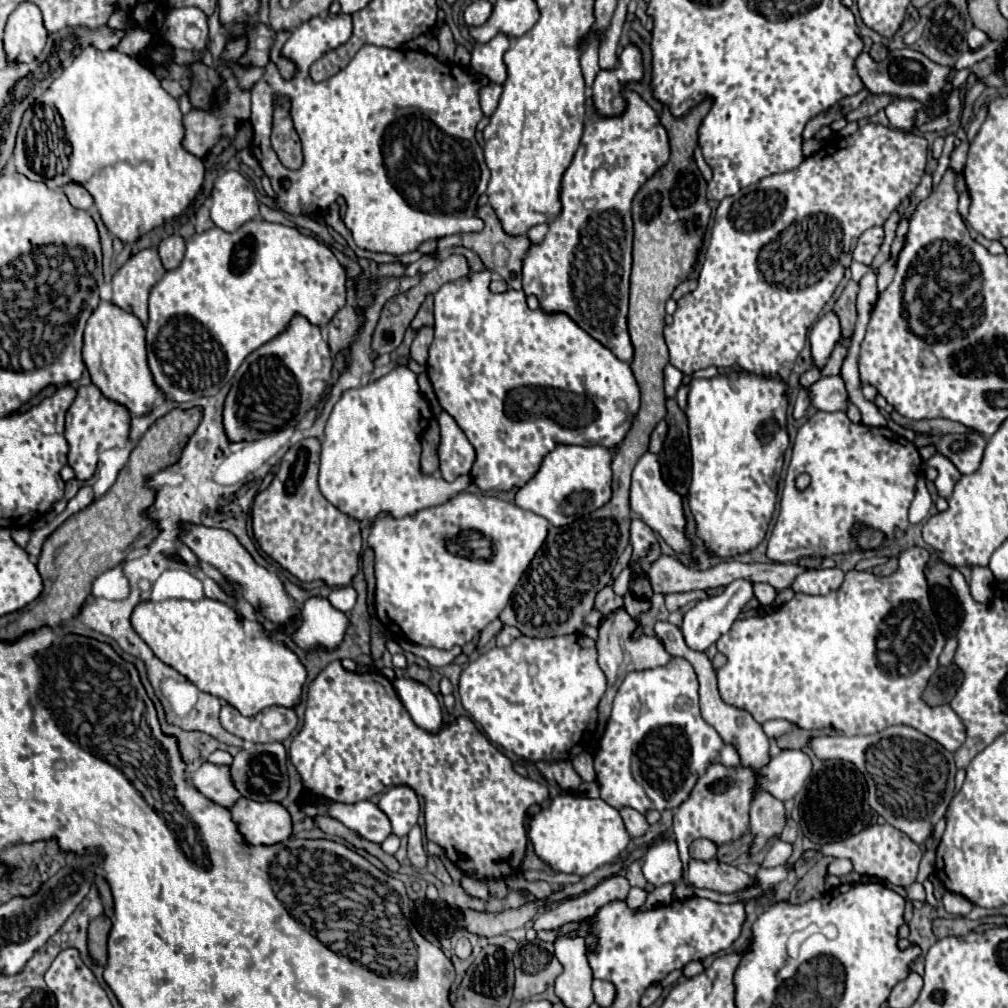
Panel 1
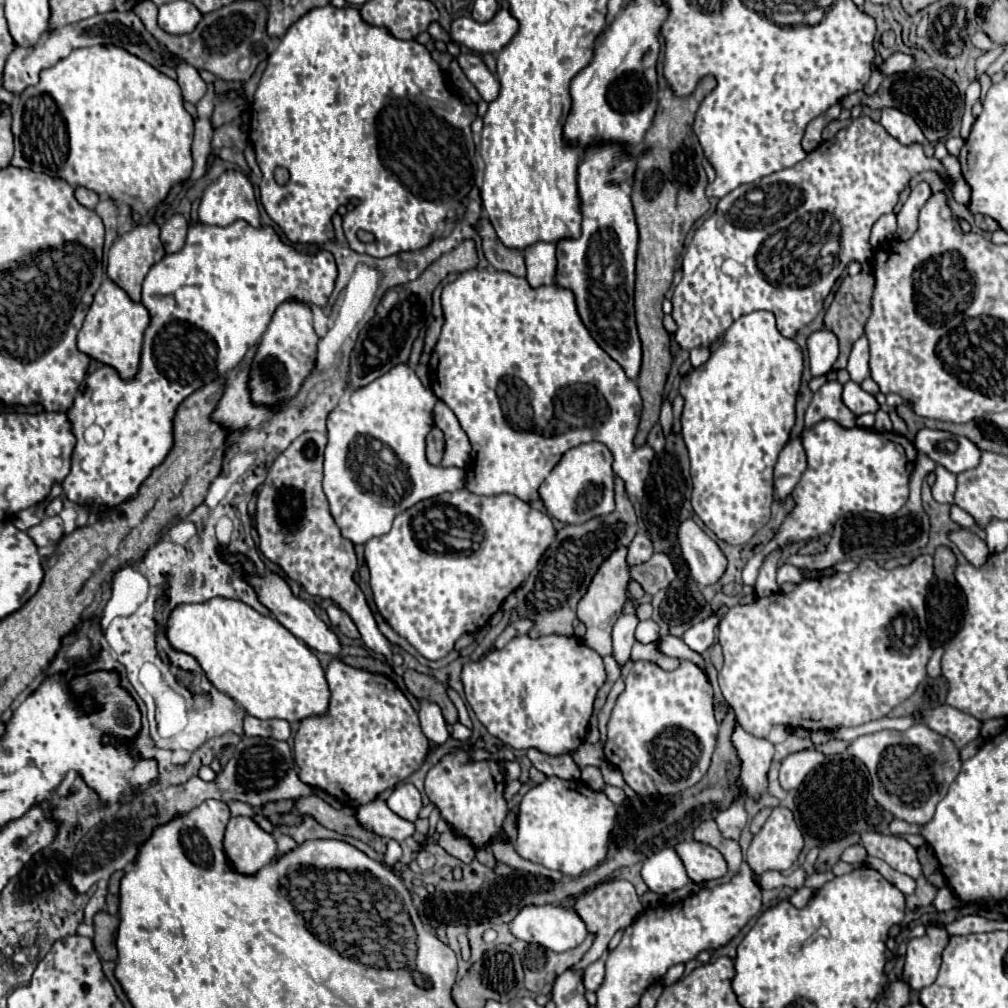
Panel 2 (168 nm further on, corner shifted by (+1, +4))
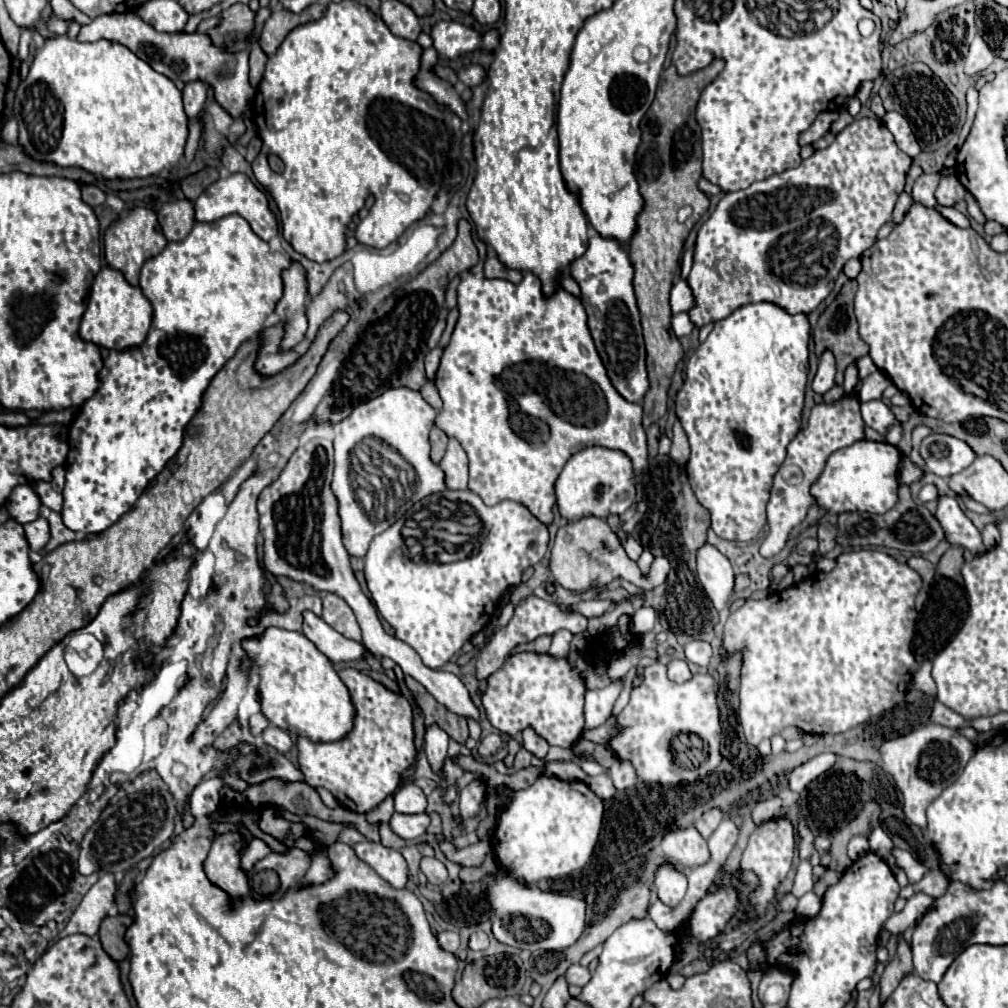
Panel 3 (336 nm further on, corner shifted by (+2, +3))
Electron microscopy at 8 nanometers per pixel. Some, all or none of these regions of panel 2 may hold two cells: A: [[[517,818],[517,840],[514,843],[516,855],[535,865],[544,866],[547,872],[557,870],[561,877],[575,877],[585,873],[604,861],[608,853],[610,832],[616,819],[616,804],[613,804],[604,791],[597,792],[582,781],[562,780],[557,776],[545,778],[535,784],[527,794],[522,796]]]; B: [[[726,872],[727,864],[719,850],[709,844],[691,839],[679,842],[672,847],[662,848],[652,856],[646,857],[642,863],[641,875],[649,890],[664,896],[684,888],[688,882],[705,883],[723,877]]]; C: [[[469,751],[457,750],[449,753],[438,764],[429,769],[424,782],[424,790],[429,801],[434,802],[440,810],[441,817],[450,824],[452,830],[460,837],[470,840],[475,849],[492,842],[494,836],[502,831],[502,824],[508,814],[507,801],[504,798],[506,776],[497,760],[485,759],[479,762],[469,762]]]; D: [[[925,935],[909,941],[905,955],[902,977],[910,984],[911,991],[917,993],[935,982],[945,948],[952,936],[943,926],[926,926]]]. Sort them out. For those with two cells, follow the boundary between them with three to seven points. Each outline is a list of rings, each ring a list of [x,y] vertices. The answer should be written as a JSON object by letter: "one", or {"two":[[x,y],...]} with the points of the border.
{"A":"one","B":{"two":[[672,846],[682,863],[691,880]]},"C":"one","D":"one"}

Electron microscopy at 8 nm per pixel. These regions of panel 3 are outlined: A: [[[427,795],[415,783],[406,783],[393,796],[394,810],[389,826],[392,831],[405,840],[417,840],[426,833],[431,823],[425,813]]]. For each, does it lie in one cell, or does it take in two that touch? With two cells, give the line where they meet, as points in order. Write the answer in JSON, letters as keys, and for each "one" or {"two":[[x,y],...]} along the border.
{"A":{"two":[[395,813],[410,813],[424,813]]}}

